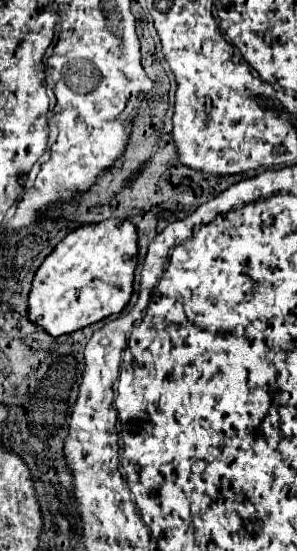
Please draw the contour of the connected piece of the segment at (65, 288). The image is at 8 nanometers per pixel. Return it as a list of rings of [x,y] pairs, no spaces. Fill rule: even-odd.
[[[103,220],[69,232],[43,260],[33,278],[29,320],[51,336],[61,336],[119,314],[133,294],[137,240],[137,226],[131,220]]]

